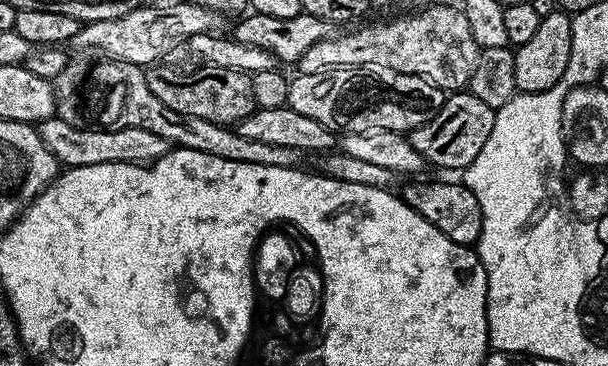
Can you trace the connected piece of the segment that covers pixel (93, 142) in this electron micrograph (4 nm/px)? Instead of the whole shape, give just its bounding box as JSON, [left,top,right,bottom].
[36,116,168,166]

